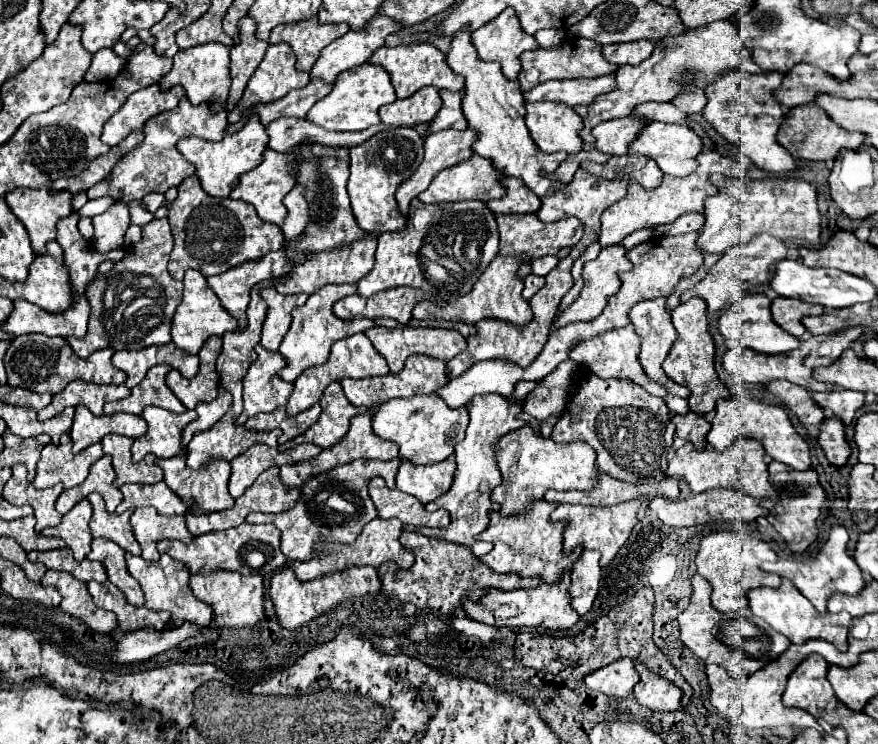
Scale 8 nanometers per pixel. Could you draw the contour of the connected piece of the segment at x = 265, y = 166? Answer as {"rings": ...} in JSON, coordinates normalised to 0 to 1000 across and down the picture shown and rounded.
{"rings":[[[302,202],[297,223],[288,226],[284,234],[277,234],[272,242],[272,250],[263,258],[265,269],[277,269],[290,277],[293,288],[302,298],[320,301],[327,282],[322,277],[322,266],[329,261],[329,255],[336,250],[334,239],[334,220],[336,220],[336,207],[334,204],[313,204],[313,202]]]}

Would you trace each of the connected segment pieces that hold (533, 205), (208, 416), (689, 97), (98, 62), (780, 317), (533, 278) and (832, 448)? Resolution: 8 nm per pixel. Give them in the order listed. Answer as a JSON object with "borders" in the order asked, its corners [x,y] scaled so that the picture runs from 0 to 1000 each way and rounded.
{"borders":[[[[573,239],[577,261],[557,280],[564,288],[607,288],[616,280],[616,269],[589,239]]],[[[249,522],[249,532],[243,540],[227,540],[224,543],[224,565],[220,565],[215,573],[211,573],[207,581],[207,598],[212,603],[214,595],[220,586],[226,582],[240,575],[263,546],[263,530],[254,522]]],[[[792,118],[789,124],[776,124],[771,126],[771,132],[767,132],[767,140],[778,148],[780,153],[789,153],[789,151],[798,151],[805,140],[805,129],[801,124],[801,118]]],[[[117,65],[110,73],[106,73],[106,81],[97,99],[97,108],[115,110],[115,108],[131,105],[138,97],[138,89],[142,89],[142,81],[136,78],[126,65]]],[[[885,398],[878,406],[878,425],[880,430],[905,454],[912,454],[917,446],[917,438],[912,435],[915,425],[921,425],[921,409],[905,403],[905,401],[890,401]]],[[[605,367],[597,374],[596,379],[597,388],[595,398],[603,405],[616,387],[618,387],[618,384],[621,384],[621,372]]],[[[953,559],[940,562],[940,567],[935,570],[935,581],[933,581],[933,597],[940,605],[942,618],[949,626],[960,626],[969,610],[969,599],[962,589],[962,573]]]]}

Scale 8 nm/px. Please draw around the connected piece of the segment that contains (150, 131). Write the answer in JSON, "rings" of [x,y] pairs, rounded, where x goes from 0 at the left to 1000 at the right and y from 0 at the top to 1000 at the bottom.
{"rings":[[[213,129],[206,132],[202,145],[197,145],[192,151],[183,151],[163,167],[163,172],[161,172],[161,177],[165,183],[163,191],[158,196],[154,196],[151,202],[147,202],[147,207],[142,207],[133,218],[133,223],[129,223],[124,245],[110,245],[106,253],[99,255],[99,263],[104,269],[115,266],[115,263],[126,263],[133,272],[149,272],[149,269],[161,272],[163,263],[170,258],[188,261],[192,253],[204,250],[213,237],[222,234],[222,223],[218,218],[213,218],[208,212],[208,207],[199,199],[202,188],[211,185],[211,183],[227,183],[233,188],[252,188],[259,167],[261,164],[259,164],[256,148],[243,151],[238,137],[229,137],[229,140],[220,142],[213,134]]]}

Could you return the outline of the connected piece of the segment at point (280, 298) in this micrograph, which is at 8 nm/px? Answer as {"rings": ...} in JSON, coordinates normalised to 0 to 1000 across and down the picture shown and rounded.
{"rings":[[[311,384],[300,387],[295,395],[304,406],[304,427],[300,433],[297,462],[304,470],[315,473],[320,457],[325,454],[325,449],[331,438],[331,417],[336,414],[336,398],[334,395],[318,395]]]}

